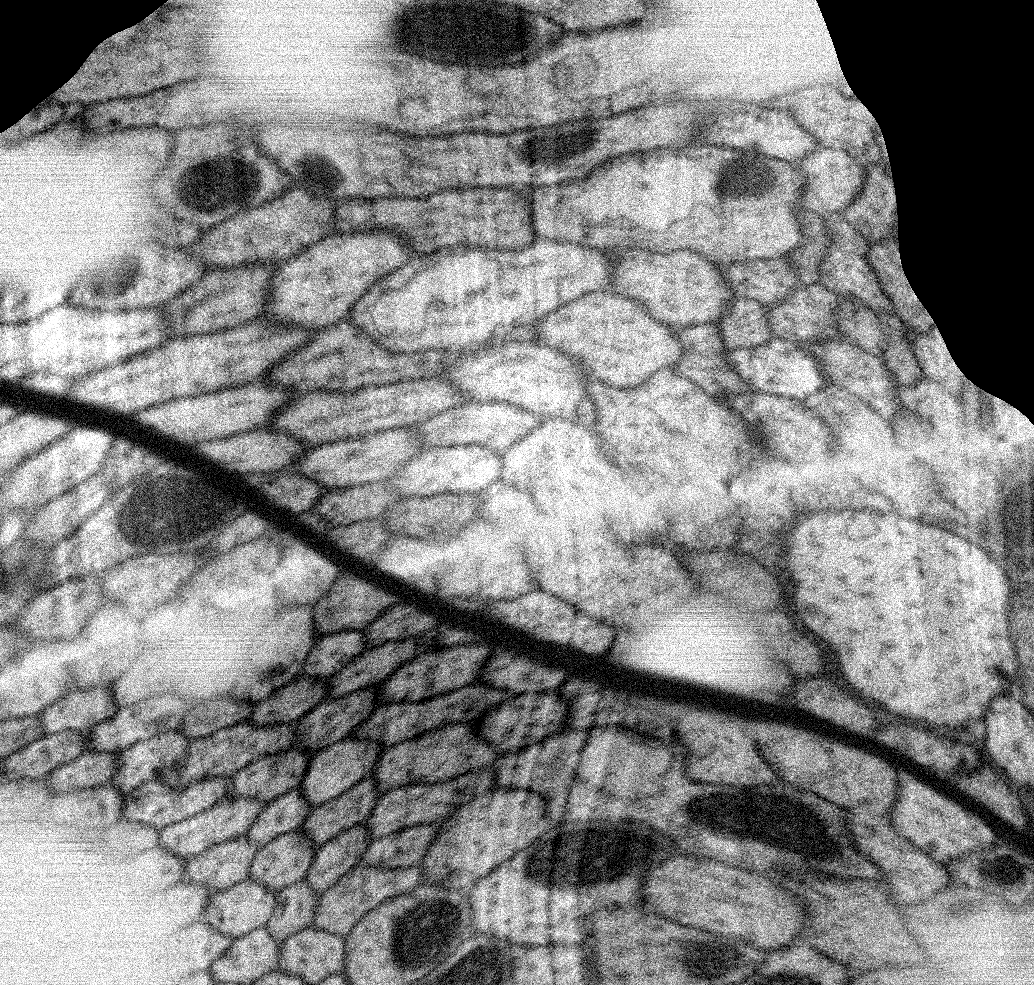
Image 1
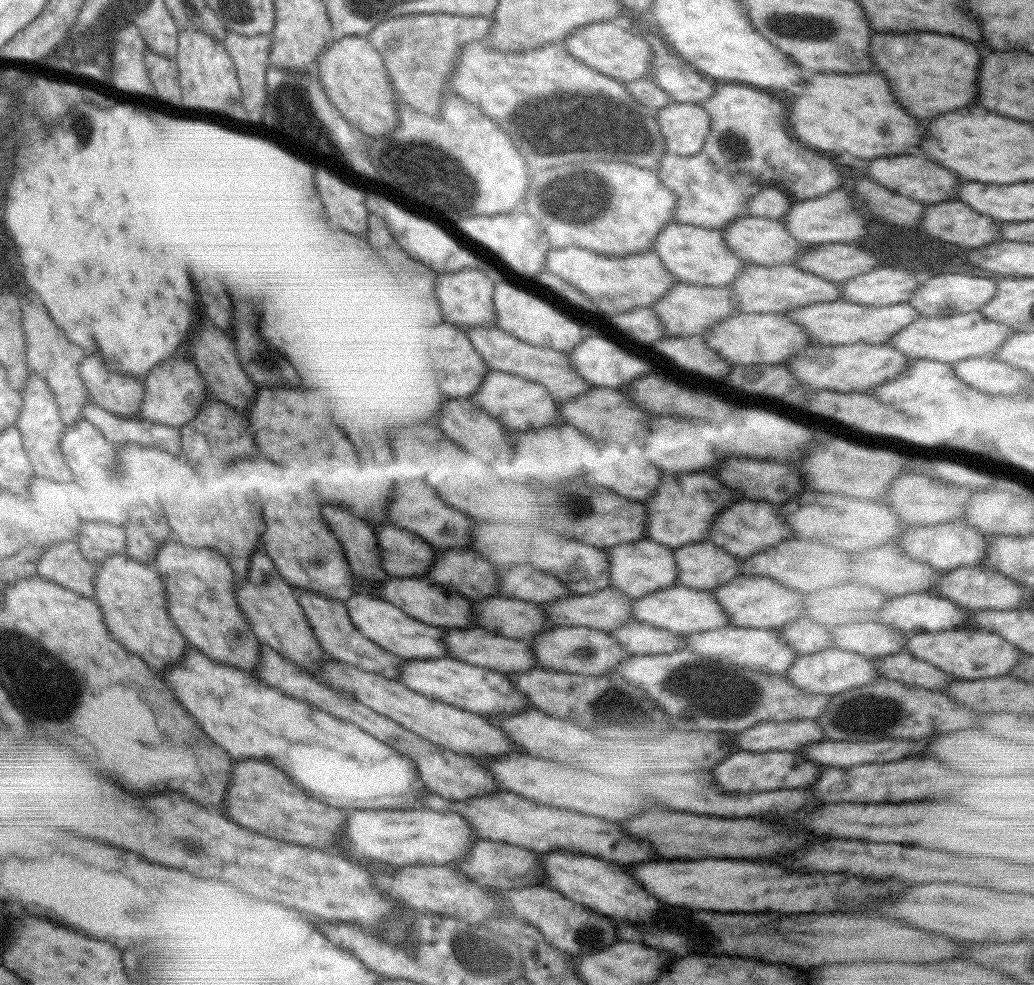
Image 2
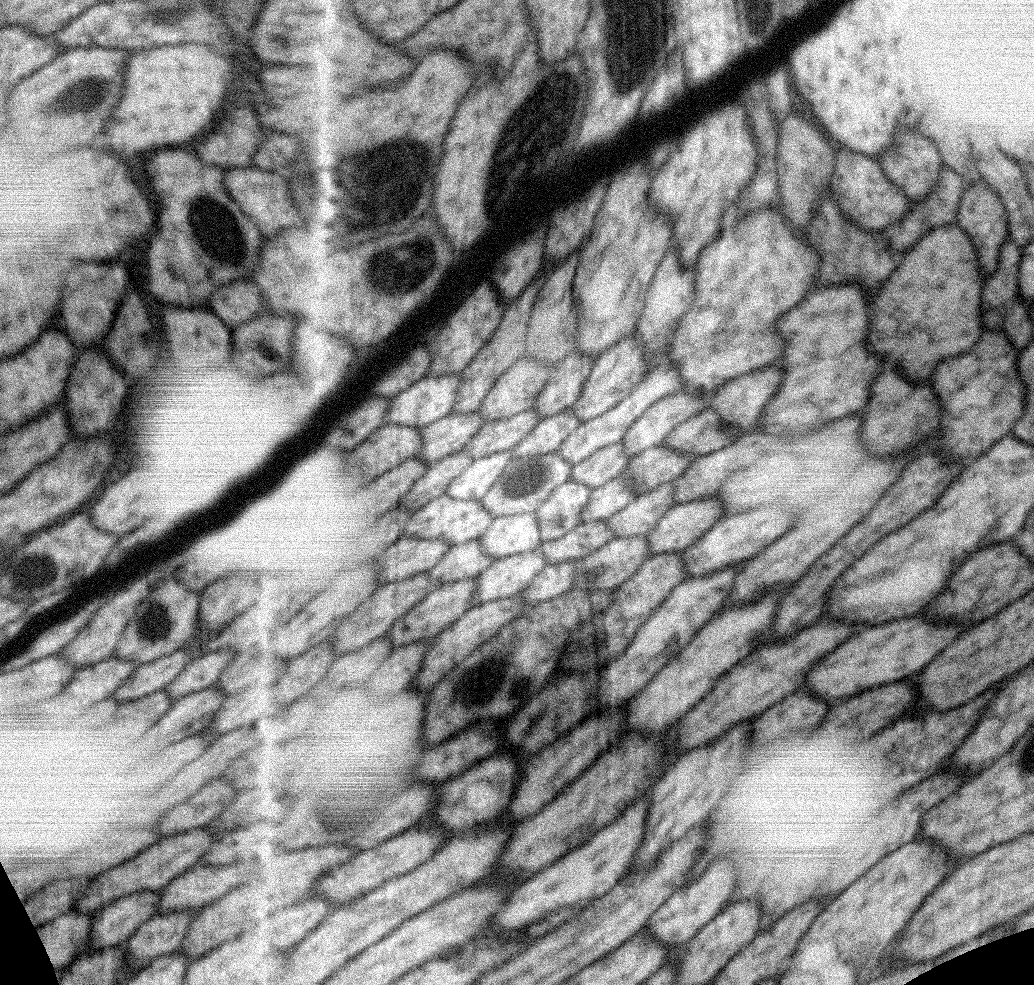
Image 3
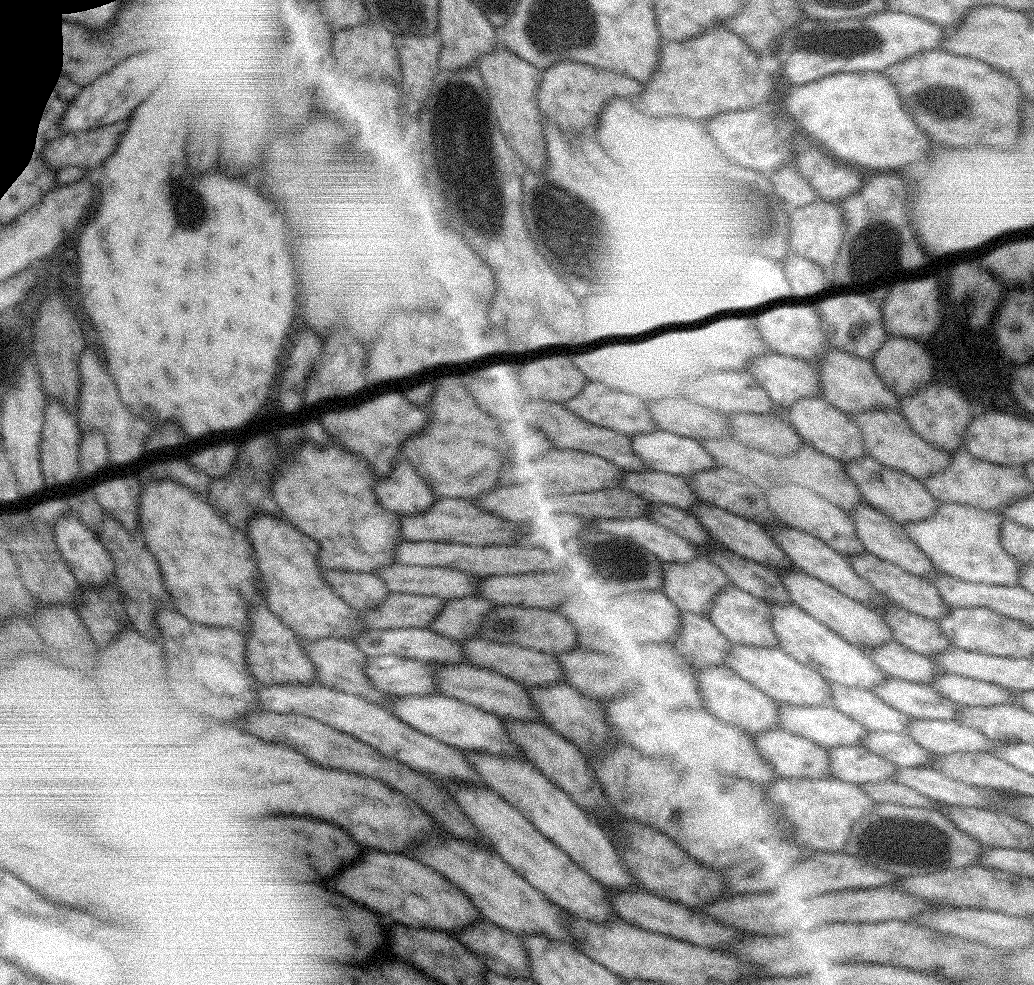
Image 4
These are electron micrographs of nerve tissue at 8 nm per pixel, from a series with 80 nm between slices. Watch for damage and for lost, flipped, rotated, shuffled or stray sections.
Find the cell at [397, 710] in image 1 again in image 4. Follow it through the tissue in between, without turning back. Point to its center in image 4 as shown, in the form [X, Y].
[569, 433]

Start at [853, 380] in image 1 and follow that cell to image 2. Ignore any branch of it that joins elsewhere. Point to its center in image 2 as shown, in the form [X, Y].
[11, 465]

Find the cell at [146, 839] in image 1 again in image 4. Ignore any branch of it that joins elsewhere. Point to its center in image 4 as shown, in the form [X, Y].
[913, 594]

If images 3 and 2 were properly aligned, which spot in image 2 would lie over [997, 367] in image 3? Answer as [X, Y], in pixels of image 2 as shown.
[164, 563]

